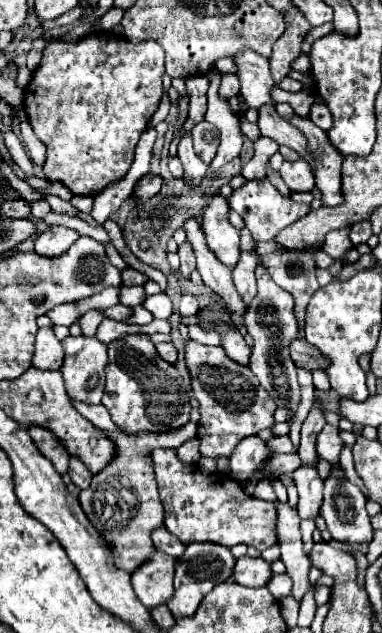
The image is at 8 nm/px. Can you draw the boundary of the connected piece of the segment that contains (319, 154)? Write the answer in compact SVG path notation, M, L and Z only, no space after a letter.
M276 104L276 112L288 122L292 122L294 126L298 126L302 134L308 138L308 148L316 162L314 178L316 178L316 188L322 192L322 204L340 206L344 202L340 192L340 186L342 186L340 166L344 156L340 156L340 152L336 152L332 144L328 144L328 132L320 130L310 120L302 120L300 116L296 116L290 104Z

